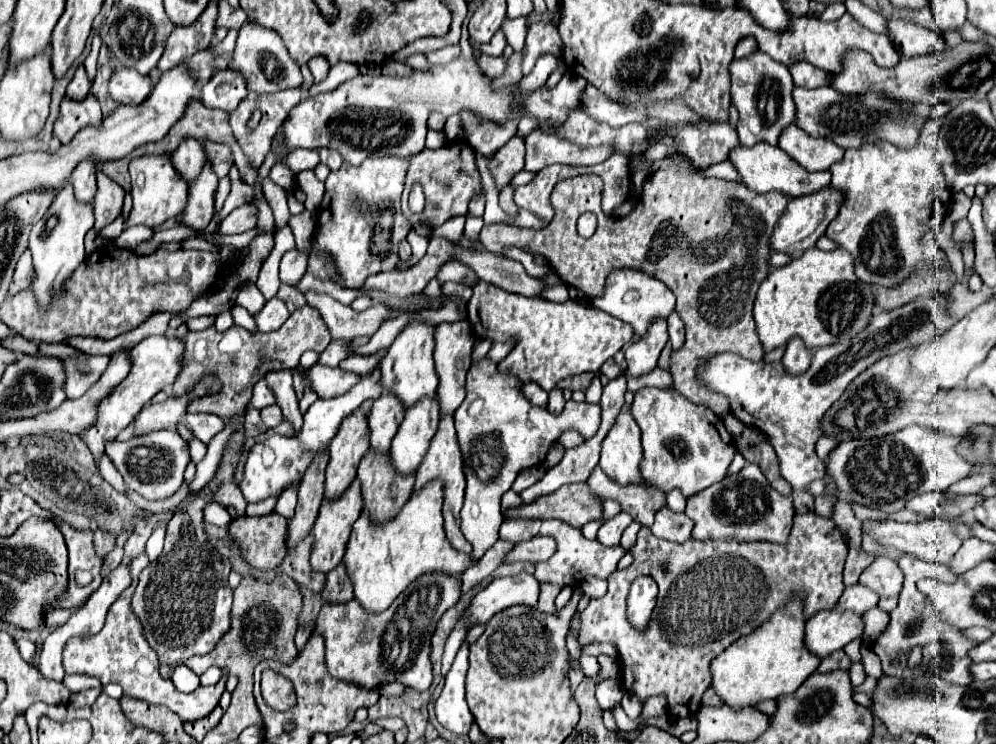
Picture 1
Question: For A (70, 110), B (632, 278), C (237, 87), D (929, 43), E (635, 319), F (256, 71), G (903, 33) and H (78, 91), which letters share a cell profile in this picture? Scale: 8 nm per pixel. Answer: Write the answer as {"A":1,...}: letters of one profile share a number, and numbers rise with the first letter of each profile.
{"A":1,"B":2,"C":3,"D":4,"E":2,"F":5,"G":4,"H":6}

